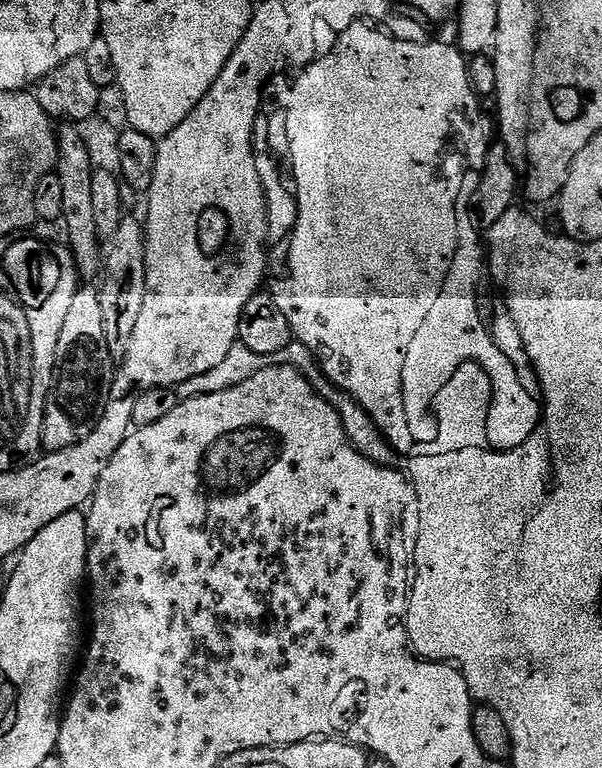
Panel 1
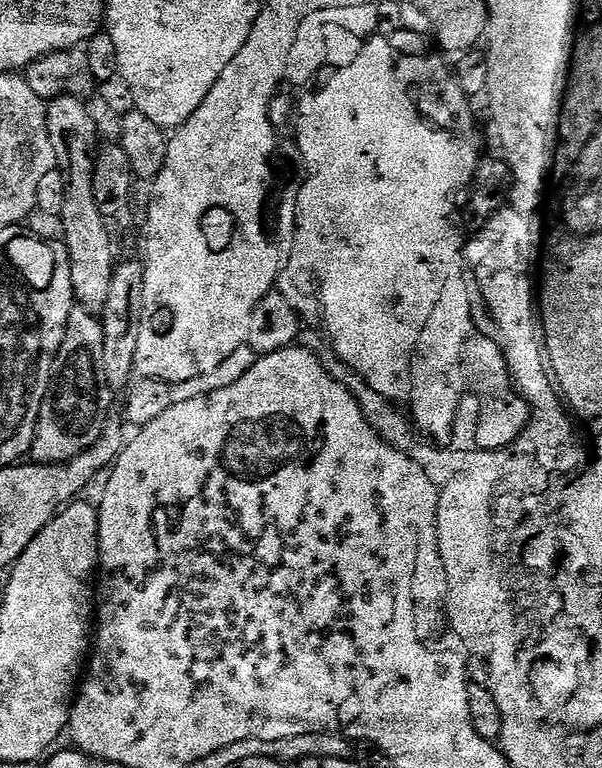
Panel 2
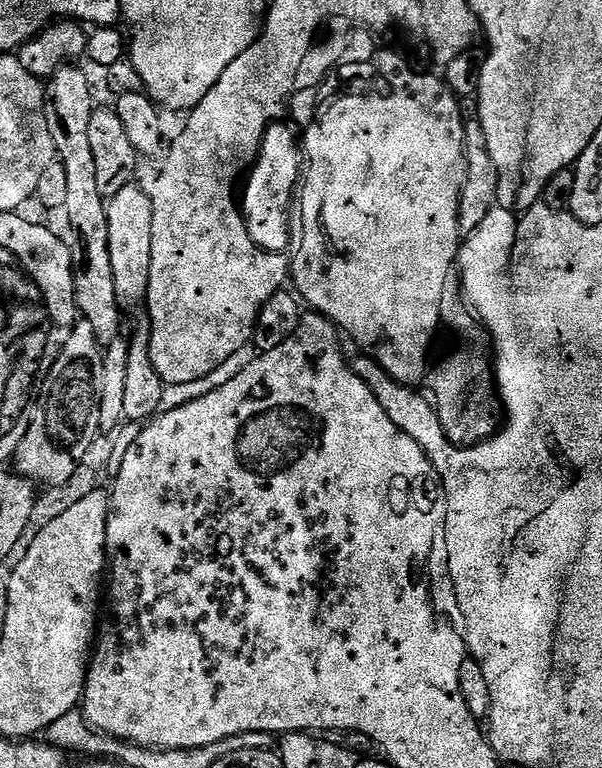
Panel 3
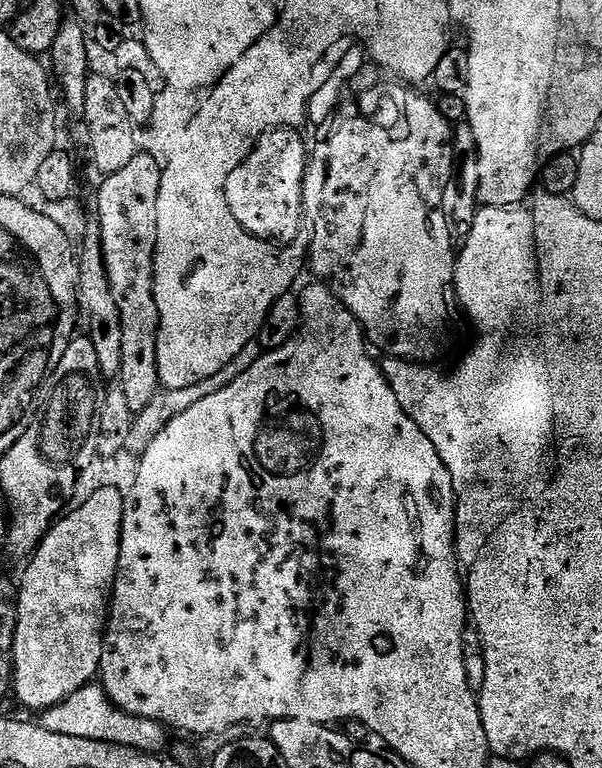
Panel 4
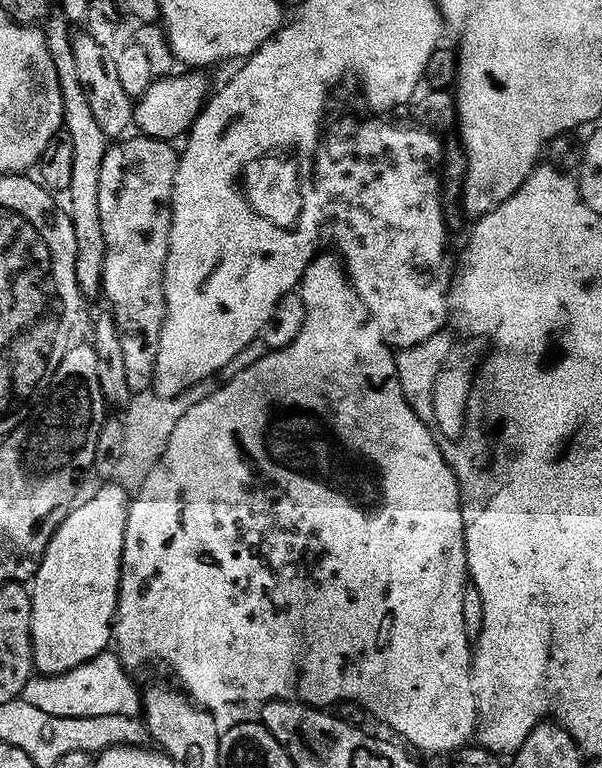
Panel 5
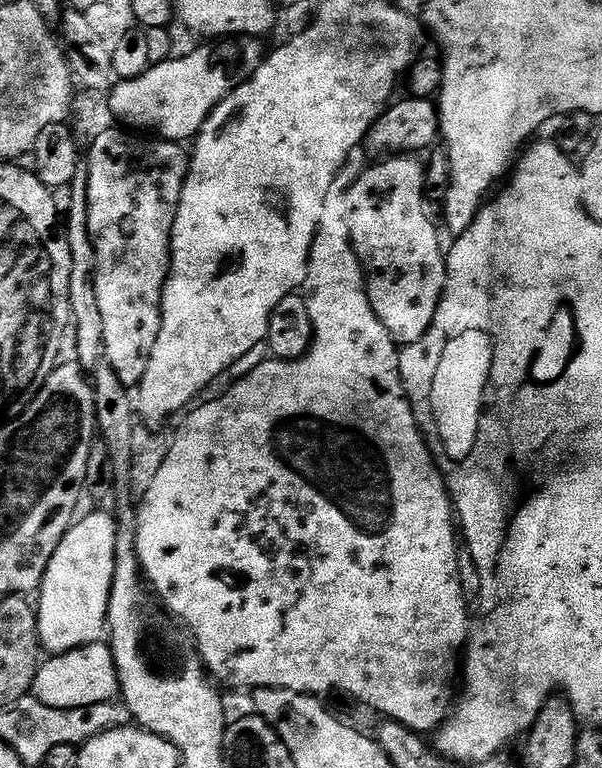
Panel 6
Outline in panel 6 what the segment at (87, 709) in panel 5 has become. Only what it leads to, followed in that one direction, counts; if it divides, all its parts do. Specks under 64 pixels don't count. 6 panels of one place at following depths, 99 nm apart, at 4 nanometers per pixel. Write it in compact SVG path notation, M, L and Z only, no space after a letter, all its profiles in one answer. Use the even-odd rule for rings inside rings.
M97 642L69 652L49 655L36 672L31 695L46 706L62 710L96 706L98 702L117 699L120 696L120 675L111 647L107 643Z

